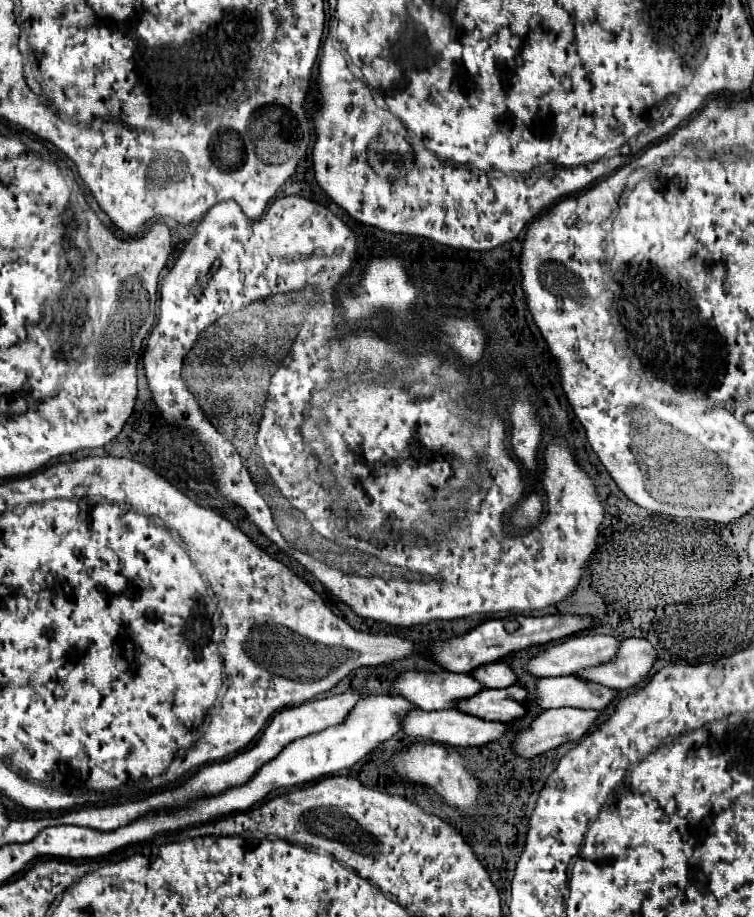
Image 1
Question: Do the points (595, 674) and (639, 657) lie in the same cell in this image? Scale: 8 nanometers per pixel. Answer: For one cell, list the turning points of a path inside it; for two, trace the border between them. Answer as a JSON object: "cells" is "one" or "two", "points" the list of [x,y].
{"cells":"one","points":[[633,679]]}

